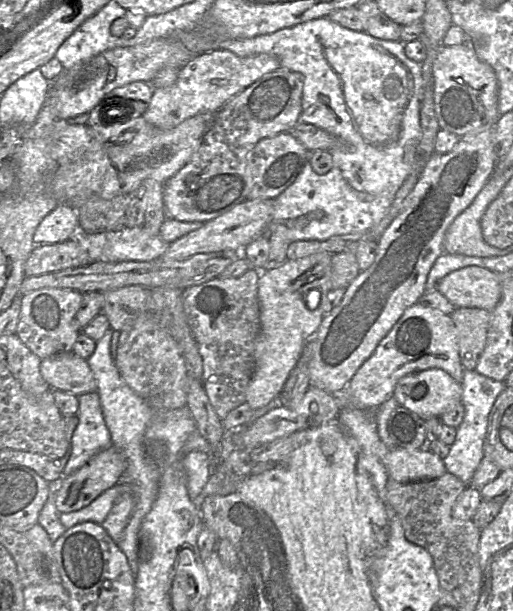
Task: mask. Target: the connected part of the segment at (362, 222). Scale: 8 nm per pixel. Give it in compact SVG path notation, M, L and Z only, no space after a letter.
M327 17L307 20L290 27L279 29L273 33L258 35L251 38L236 39L219 37L218 41L222 41L219 45L220 49L231 51L240 57L248 57L258 54L273 55L279 60L280 67L300 73L303 81L300 121L313 124L336 136L344 143L343 146L329 151L333 158L333 166L325 175L319 175L314 172L309 161L304 165L302 171L294 182L274 199L274 211L271 225L286 226L287 238L290 242L300 240L324 241L334 236L365 236L369 233L369 231L386 215L394 200L396 192L413 169L416 150L422 136L420 125L420 110L423 97L422 64L415 62L406 56L404 49L405 43L400 40L391 41L378 39L364 31L358 32L343 27Z

